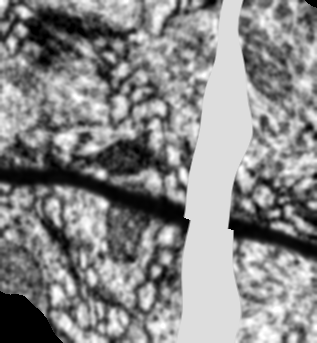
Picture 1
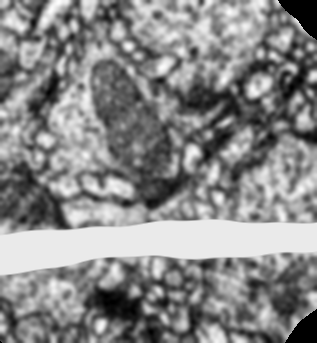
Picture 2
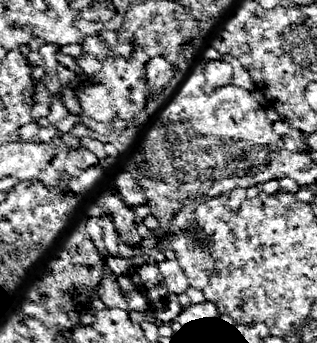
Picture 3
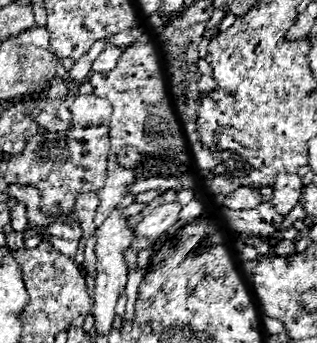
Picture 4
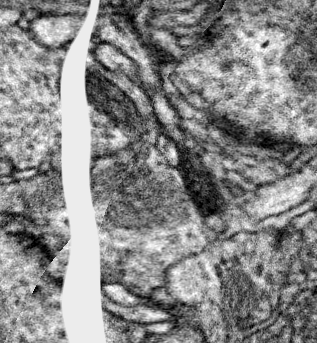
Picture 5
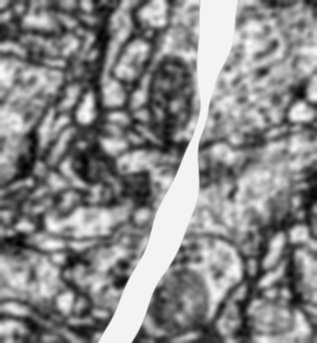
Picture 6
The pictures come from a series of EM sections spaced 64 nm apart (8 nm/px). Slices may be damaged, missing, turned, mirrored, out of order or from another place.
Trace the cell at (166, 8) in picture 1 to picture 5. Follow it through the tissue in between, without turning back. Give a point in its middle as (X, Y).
(279, 197)

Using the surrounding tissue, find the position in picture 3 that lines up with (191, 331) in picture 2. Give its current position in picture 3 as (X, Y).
(20, 145)

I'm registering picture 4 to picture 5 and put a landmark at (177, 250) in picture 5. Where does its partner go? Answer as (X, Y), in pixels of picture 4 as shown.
(122, 118)

